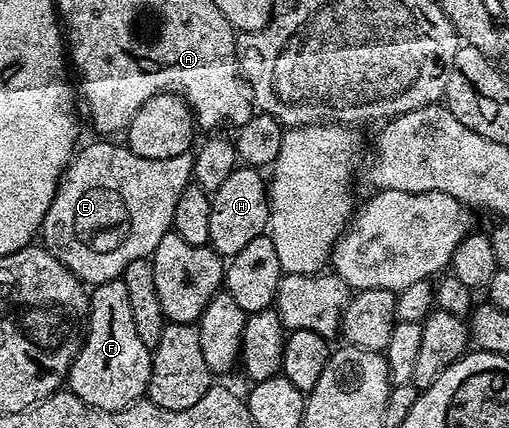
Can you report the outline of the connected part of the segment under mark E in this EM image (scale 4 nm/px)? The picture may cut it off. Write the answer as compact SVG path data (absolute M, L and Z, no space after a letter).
M96 140L100 141L86 146L85 149L83 146L69 161L42 226L43 248L49 249L88 287L117 280L126 266L134 263L134 259L151 258L162 235L172 229L174 207L178 207L182 191L192 181L194 160L191 152L174 155L174 159L142 159L142 155L134 155L123 144L115 145L112 142L115 140Z

